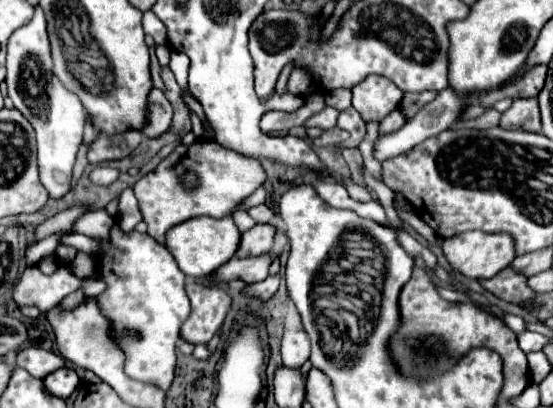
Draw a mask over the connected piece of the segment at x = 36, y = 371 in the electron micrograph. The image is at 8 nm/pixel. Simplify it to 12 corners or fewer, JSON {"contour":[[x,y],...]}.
{"contour":[[24,347],[16,365],[44,379],[64,367],[64,359],[40,347]]}

